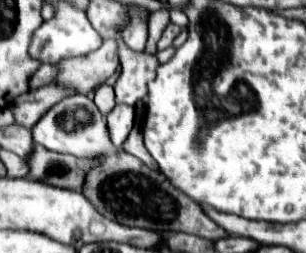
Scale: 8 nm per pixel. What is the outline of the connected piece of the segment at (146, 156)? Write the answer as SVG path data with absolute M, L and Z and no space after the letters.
M133 127L132 133L128 135L128 139L126 139L126 143L122 147L124 147L124 151L132 153L134 157L138 157L150 169L156 169L156 161L150 157L150 153L146 151L146 147L142 143L142 130L139 127Z

